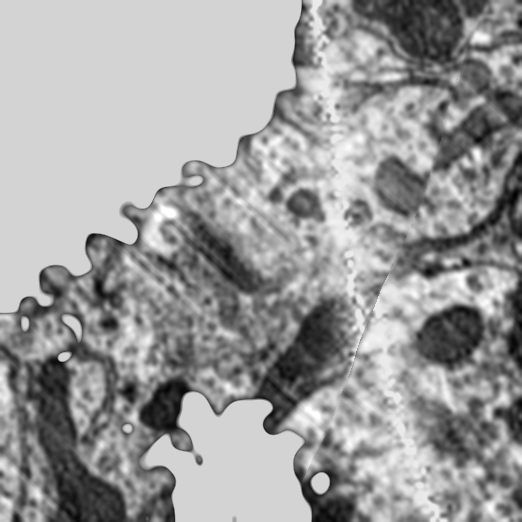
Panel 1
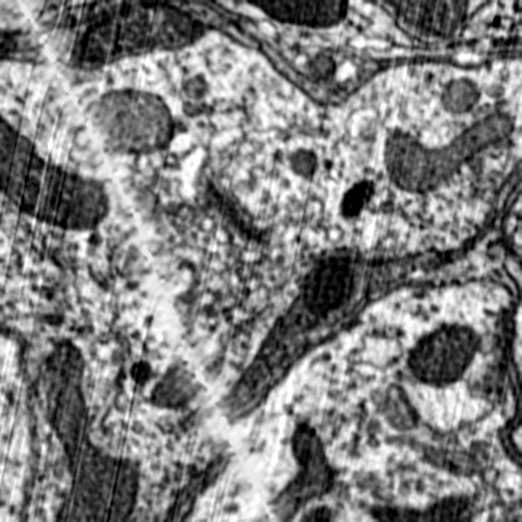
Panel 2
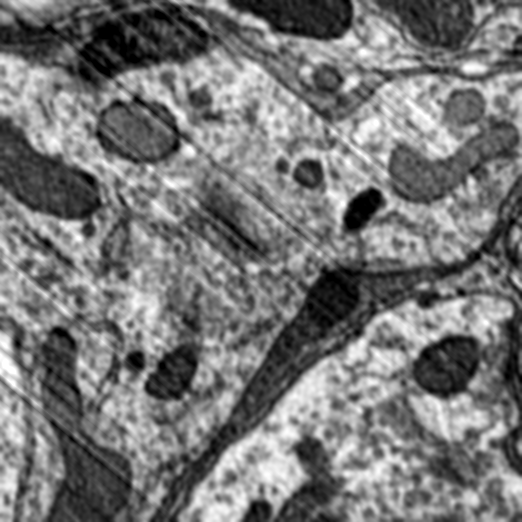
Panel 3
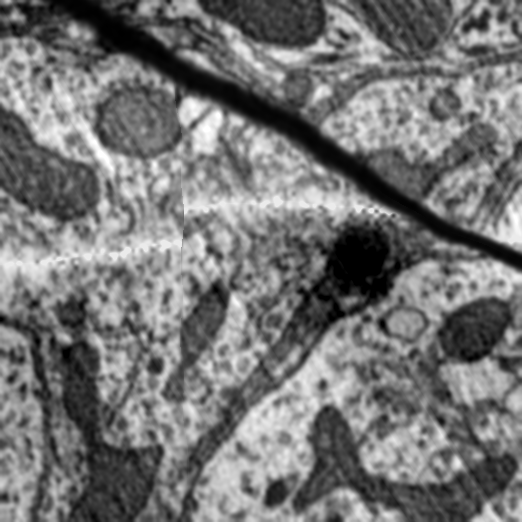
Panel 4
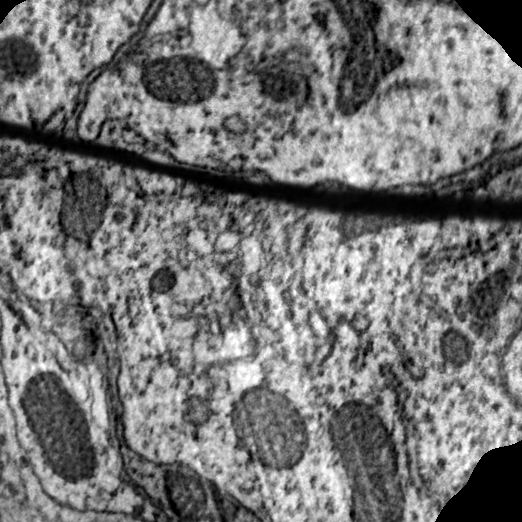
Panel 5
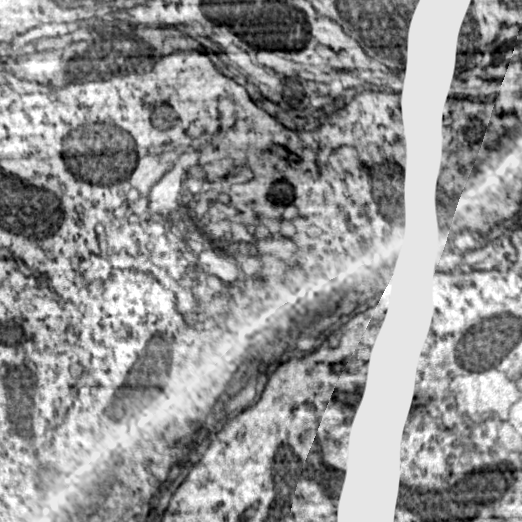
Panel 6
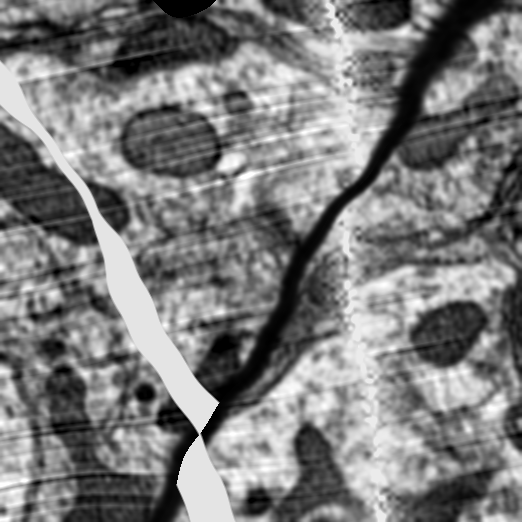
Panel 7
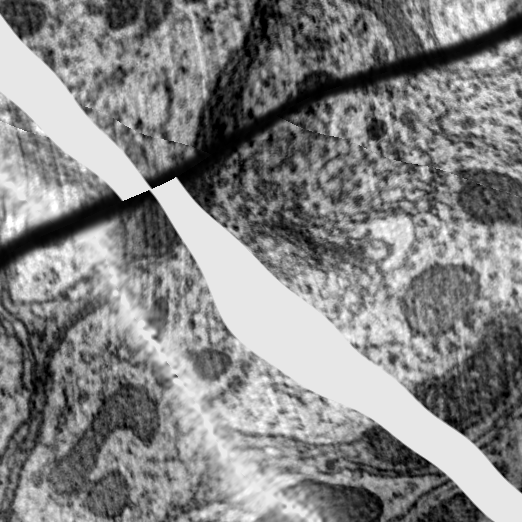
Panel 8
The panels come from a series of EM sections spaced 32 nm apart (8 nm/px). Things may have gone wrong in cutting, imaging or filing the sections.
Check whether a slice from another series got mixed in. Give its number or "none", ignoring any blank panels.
none

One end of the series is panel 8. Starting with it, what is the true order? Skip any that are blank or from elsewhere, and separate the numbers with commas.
8, 1, 3, 2, 7, 4, 6, 5

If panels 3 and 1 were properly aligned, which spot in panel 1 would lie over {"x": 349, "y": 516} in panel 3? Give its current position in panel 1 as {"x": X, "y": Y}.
{"x": 360, "y": 504}

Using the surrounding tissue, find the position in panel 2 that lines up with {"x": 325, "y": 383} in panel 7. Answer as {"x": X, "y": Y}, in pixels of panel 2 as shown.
{"x": 320, "y": 385}

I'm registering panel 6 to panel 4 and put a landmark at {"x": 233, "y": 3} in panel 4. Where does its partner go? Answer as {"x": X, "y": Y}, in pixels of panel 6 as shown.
{"x": 227, "y": 14}

